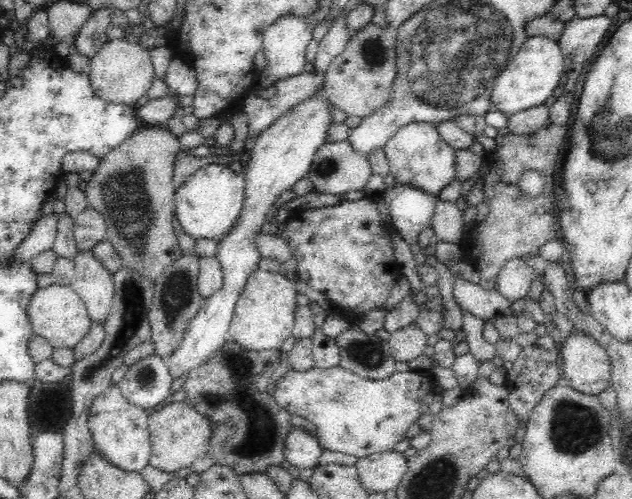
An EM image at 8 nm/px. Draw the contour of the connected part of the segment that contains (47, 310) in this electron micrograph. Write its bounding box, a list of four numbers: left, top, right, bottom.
[27,283,91,349]

